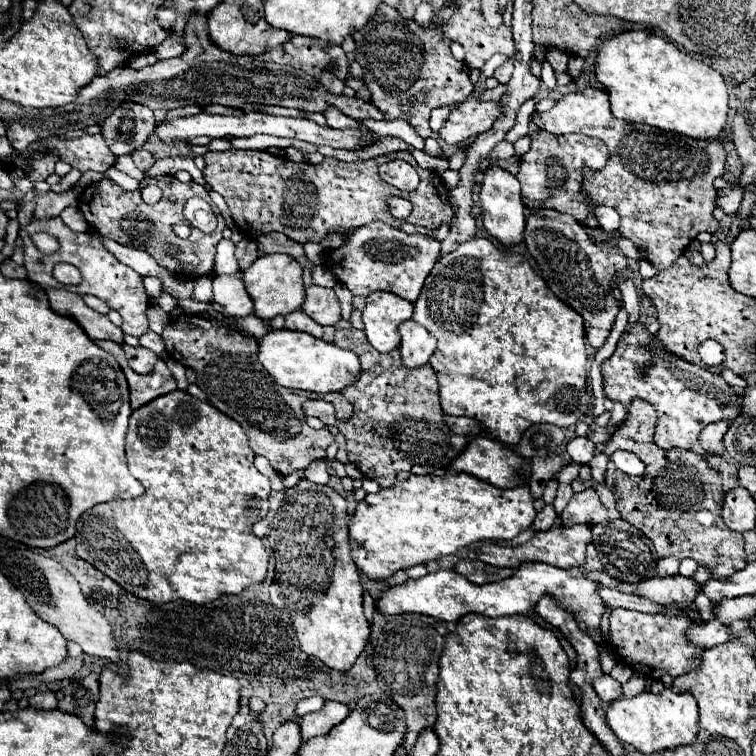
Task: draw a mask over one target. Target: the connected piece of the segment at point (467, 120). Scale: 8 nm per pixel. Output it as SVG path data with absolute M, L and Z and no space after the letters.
M467 98L451 110L445 124L439 130L441 140L449 146L461 146L469 136L479 136L489 130L499 116L499 102L481 102L479 98Z

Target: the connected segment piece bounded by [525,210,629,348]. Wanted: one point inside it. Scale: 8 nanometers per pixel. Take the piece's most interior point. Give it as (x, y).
(577, 271)

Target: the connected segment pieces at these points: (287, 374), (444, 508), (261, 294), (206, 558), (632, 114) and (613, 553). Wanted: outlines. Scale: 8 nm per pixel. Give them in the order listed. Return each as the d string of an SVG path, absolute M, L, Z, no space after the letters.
M271 330L259 342L259 362L273 376L273 380L285 388L305 390L315 394L341 392L343 388L355 384L361 374L361 364L355 352L343 350L335 344L317 340L305 332L293 330Z
M399 472L393 488L383 488L377 494L367 494L355 508L349 520L351 554L359 572L371 580L387 580L397 570L405 570L415 564L437 560L439 556L455 554L477 540L513 540L521 530L529 528L535 520L533 496L529 486L515 486L509 490L495 488L471 474L447 474L447 476L413 476Z
M265 254L259 256L245 272L243 284L253 300L253 314L261 320L273 320L301 308L305 298L305 286L301 280L301 266L287 254Z
M175 390L175 392L161 396L161 398L155 398L153 402L149 402L147 406L143 406L131 414L129 430L127 430L127 466L129 466L131 474L143 484L145 494L139 498L133 498L133 500L113 500L113 502L97 504L95 508L81 514L79 522L75 524L75 528L77 528L77 534L75 534L77 556L83 558L85 562L93 564L99 572L109 576L123 590L131 592L137 598L153 602L153 604L167 604L167 602L175 602L175 600L185 600L185 602L193 602L193 604L207 604L207 602L215 602L215 598L219 598L221 594L239 594L245 588L249 588L251 584L263 582L265 574L267 574L269 554L267 554L261 538L257 538L253 534L251 526L253 526L253 522L261 520L269 512L267 496L271 492L271 484L269 484L269 478L263 476L253 466L253 458L255 458L255 454L249 448L249 440L247 440L243 428L235 420L231 420L229 416L223 416L211 404L205 404L205 402L197 400L195 396L181 392L181 390Z
M645 30L605 38L597 48L595 76L609 94L611 112L627 122L643 122L691 138L717 138L727 122L729 94L723 76L679 50L673 42Z
M607 520L603 524L593 526L593 546L597 554L601 556L601 562L605 564L607 574L621 582L641 582L647 578L653 578L657 574L657 560L653 542L639 532L635 526L631 526L625 520Z

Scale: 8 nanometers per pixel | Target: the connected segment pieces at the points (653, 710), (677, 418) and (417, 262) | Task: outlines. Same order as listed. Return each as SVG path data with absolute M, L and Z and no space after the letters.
M669 688L657 696L643 692L635 698L619 698L611 702L607 708L607 724L623 744L633 746L643 754L675 750L681 744L693 744L699 734L697 702L691 694L675 694Z
M623 278L619 282L619 290L623 294L621 304L629 312L629 328L621 336L615 354L601 364L605 396L613 402L620 402L627 413L635 398L651 402L659 414L655 444L661 450L691 450L703 426L719 420L727 420L729 424L733 424L733 420L741 414L741 396L733 390L733 386L729 386L719 374L689 364L687 360L677 358L675 354L665 350L665 346L647 332L647 326L639 322L641 304L633 282L629 278Z
M371 222L369 226L355 230L347 244L329 254L327 268L333 270L335 278L341 280L353 296L369 296L371 292L385 290L401 296L403 300L415 302L423 288L423 280L439 256L439 250L441 244L431 236L405 234L385 222Z

